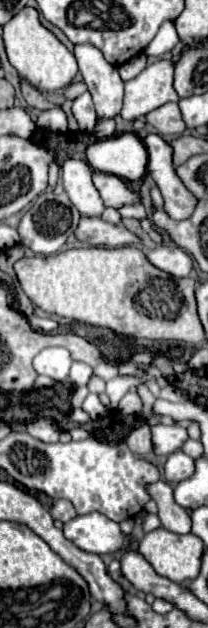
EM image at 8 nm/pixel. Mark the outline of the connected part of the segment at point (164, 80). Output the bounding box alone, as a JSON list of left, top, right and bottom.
[120,60,180,122]

